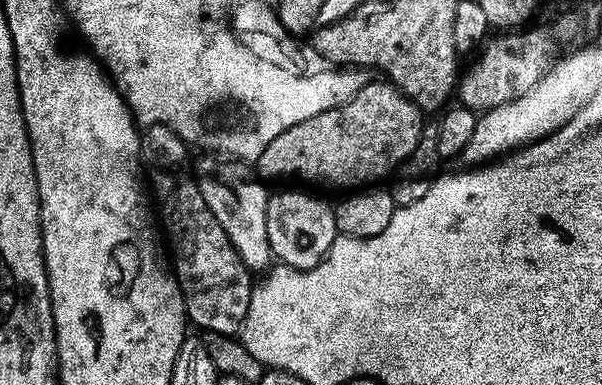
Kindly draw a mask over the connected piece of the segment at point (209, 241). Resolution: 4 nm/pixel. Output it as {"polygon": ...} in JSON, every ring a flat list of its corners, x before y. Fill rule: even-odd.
{"polygon":[[157,123,141,132,140,142,153,198,157,206,158,203,162,206,160,227,172,252,172,270,182,290,187,320,202,327,203,332,237,336,248,313,252,273,236,253,232,241,228,241,224,229,220,229,220,221,212,217,212,209,208,209,191,168,190,171,186,168,188,147,182,138,171,127]]}

